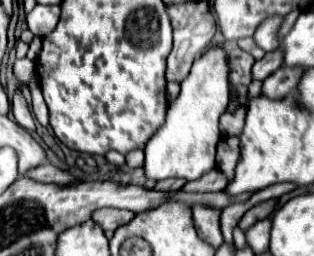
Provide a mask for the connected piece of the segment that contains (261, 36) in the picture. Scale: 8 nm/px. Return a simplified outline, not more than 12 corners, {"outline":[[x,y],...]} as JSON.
{"outline":[[282,18],[268,20],[256,30],[254,42],[262,50],[278,48]]}

